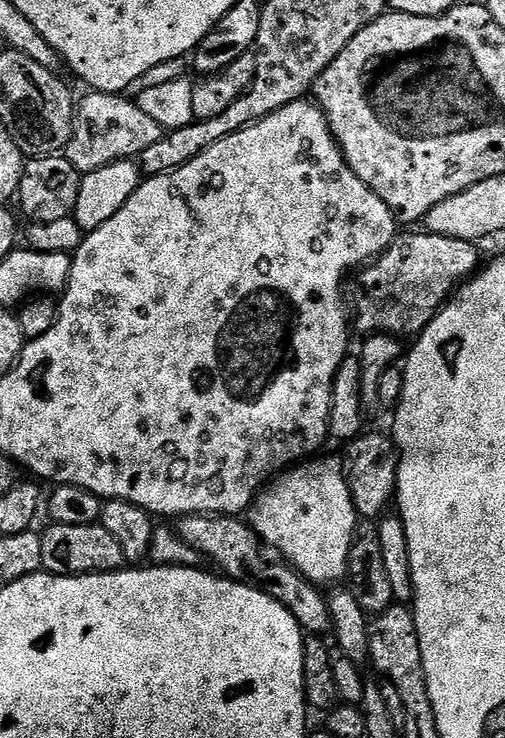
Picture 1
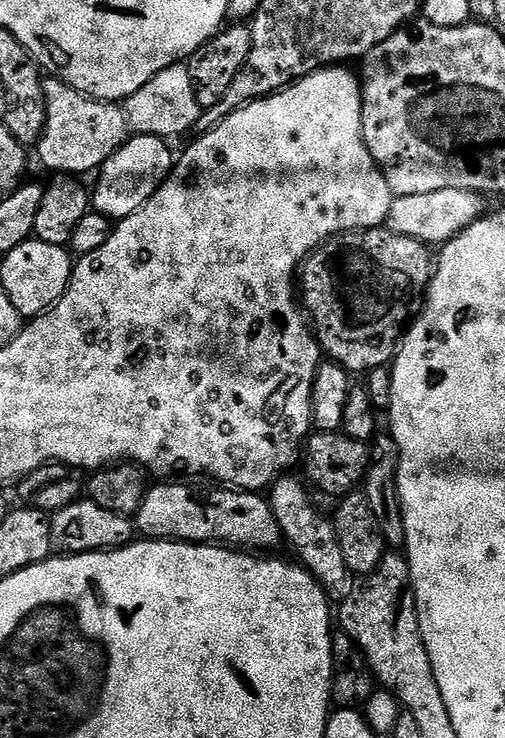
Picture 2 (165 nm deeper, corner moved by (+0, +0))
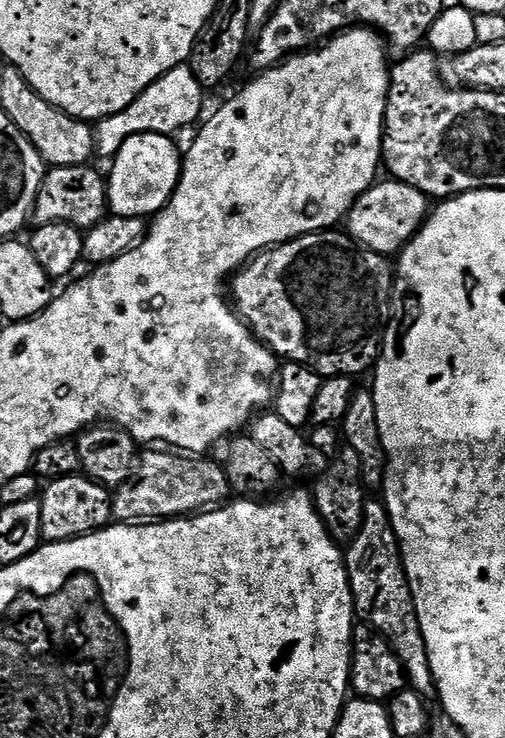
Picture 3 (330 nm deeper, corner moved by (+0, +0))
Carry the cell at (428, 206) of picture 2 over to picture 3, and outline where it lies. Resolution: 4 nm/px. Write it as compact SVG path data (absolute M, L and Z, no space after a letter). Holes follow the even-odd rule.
M381 179L365 190L346 217L347 235L363 248L389 258L395 257L416 236L416 231L430 215L430 200L422 190L401 180ZM384 180L384 181L383 181Z

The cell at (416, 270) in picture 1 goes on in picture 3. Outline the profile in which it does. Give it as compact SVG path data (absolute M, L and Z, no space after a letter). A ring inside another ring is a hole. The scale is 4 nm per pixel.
M343 231L311 232L253 256L235 273L230 296L240 319L248 325L252 335L267 344L281 361L304 364L321 378L356 378L359 372L367 368L369 371L379 360L390 324L388 315L392 312L394 268L388 264L391 264L389 257L363 248Z

